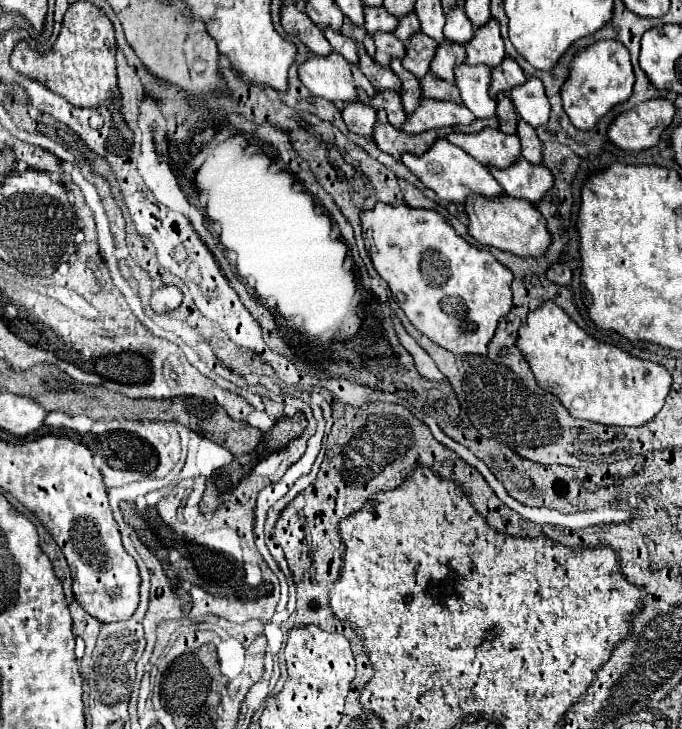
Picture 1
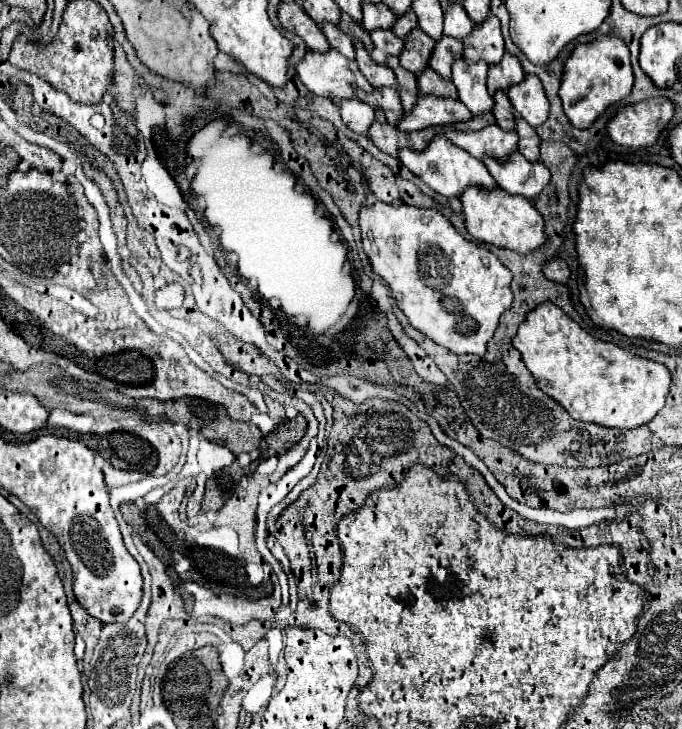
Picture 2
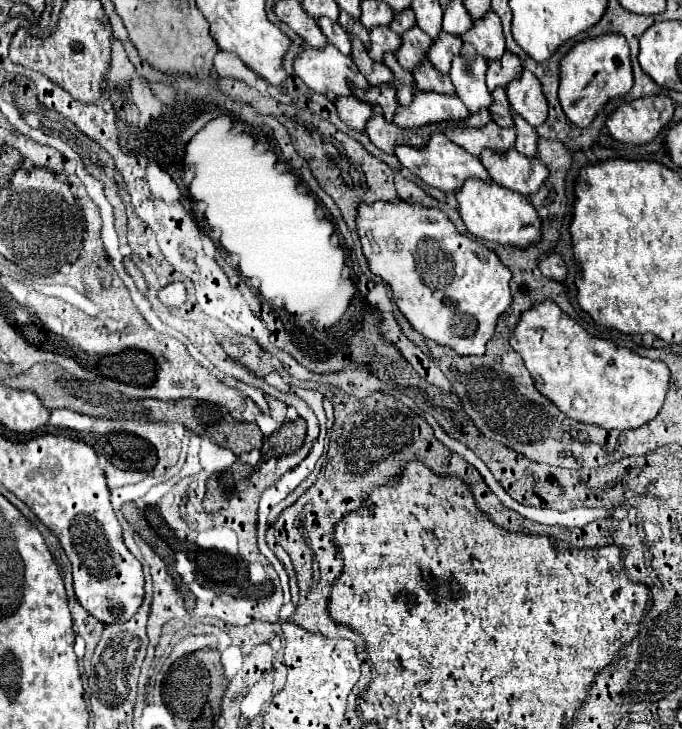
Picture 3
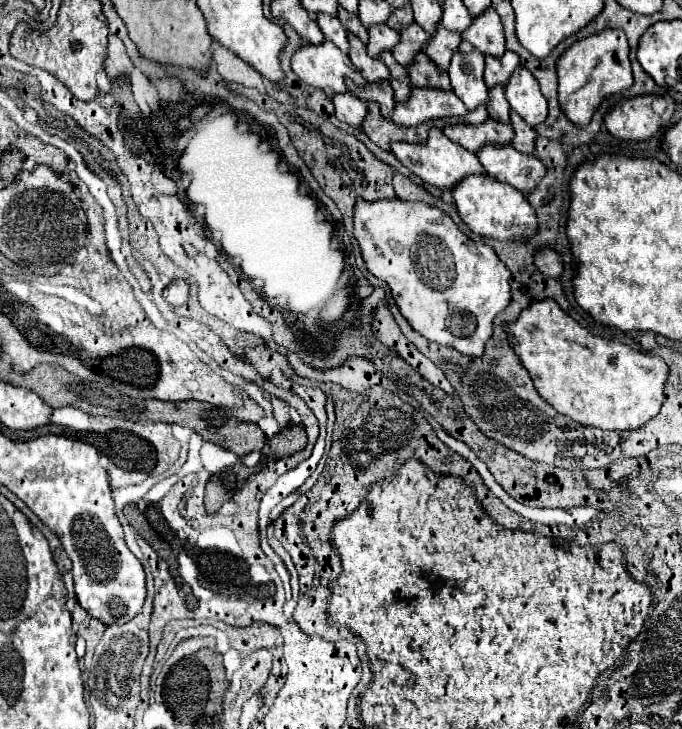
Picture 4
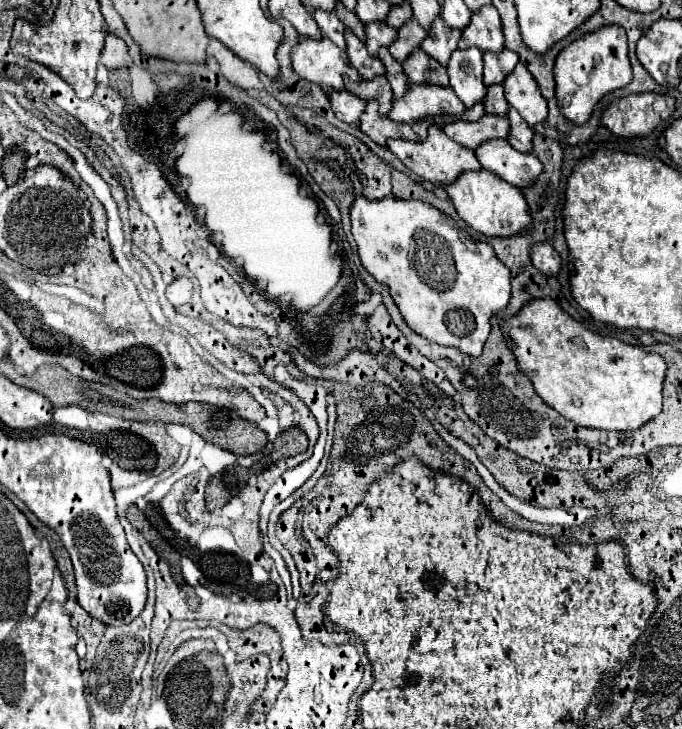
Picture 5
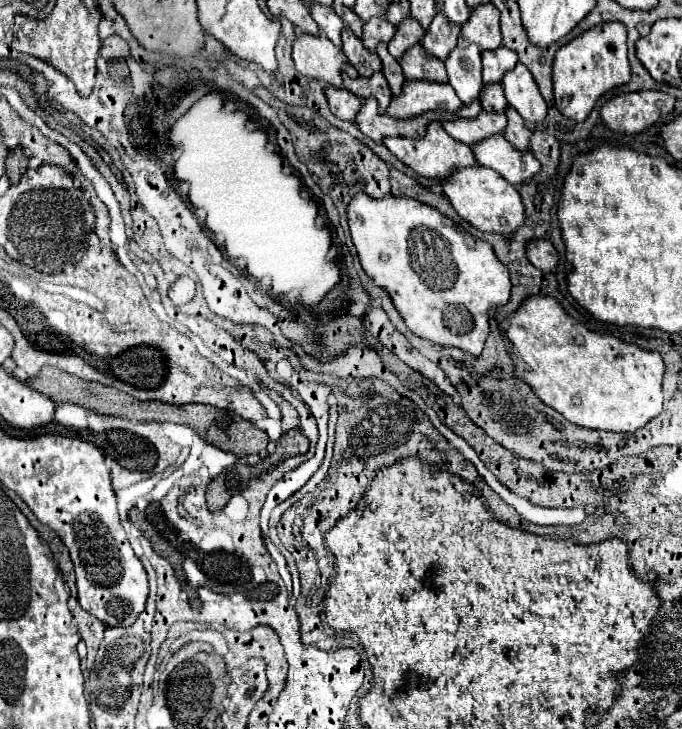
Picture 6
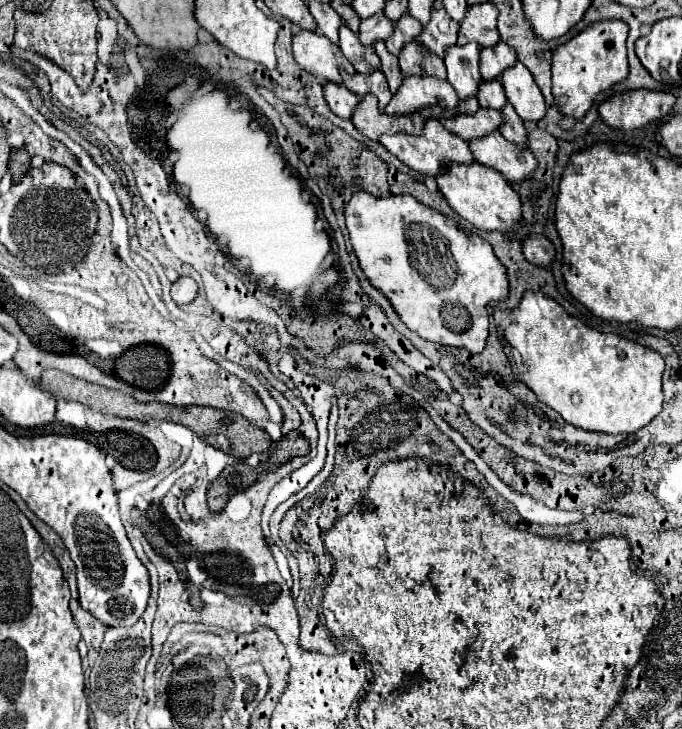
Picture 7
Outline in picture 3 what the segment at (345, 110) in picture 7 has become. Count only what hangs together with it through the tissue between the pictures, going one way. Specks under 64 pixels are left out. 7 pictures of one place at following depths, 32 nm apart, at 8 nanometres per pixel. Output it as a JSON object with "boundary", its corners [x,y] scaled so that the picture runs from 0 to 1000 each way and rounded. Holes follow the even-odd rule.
{"boundary":[[[496,132],[490,143],[504,170],[510,170],[525,181],[534,181],[534,170],[540,167],[540,159],[543,159],[543,145],[537,140],[525,137],[522,132]]]}

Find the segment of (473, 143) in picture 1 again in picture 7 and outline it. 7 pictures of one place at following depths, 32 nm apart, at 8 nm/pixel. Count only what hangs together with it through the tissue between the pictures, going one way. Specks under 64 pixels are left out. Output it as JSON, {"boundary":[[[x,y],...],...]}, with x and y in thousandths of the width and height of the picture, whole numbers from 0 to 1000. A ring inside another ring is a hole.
{"boundary":[[[704,148],[698,156],[692,159],[666,159],[666,162],[648,162],[648,170],[672,184],[674,189],[680,189],[683,195],[695,192],[695,189],[707,189],[724,178],[733,176],[736,170],[736,159],[730,151],[721,148]]]}

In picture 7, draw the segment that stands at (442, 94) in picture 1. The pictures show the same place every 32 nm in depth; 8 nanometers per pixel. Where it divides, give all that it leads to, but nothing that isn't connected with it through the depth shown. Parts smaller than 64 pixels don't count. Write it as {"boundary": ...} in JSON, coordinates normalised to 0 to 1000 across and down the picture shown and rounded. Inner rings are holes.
{"boundary":[[[616,58],[592,60],[584,74],[584,88],[587,88],[587,96],[592,104],[630,102],[639,107],[654,107],[651,82],[645,77],[639,77],[636,71],[630,71],[628,66],[622,66],[622,60],[616,60]]]}

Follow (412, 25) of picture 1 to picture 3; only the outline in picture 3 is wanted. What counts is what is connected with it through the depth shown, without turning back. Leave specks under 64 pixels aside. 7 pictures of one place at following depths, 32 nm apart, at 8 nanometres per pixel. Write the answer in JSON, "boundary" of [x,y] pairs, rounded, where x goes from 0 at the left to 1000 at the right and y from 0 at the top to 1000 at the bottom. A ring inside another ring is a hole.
{"boundary":[[[595,11],[595,14],[589,14],[589,16],[581,16],[581,19],[578,19],[572,38],[575,38],[578,44],[589,47],[589,44],[595,44],[598,38],[604,38],[604,33],[610,33],[607,27],[610,27],[610,25],[607,25],[604,11]]]}

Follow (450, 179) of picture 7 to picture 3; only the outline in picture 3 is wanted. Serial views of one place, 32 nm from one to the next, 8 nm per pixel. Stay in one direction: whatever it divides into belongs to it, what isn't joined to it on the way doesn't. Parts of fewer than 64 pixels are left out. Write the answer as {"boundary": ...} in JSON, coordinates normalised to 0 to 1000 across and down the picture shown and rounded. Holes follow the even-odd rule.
{"boundary":[[[698,244],[683,247],[677,258],[666,263],[666,269],[674,283],[674,296],[689,321],[760,340],[771,340],[792,329],[792,299],[780,280],[760,263],[751,263],[748,258],[739,258],[721,247],[710,250]]]}

